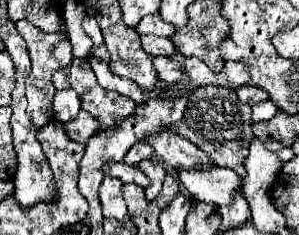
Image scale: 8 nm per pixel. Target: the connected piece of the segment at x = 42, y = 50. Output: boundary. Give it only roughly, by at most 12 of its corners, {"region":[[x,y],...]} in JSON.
{"region":[[16,23],[28,45],[28,117],[36,129],[54,117],[52,73],[72,63],[64,33]]}

